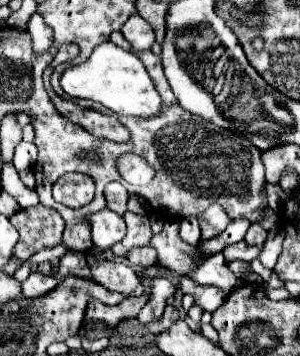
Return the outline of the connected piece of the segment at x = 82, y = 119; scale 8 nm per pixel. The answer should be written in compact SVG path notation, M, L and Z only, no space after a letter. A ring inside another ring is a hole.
M52 65L44 71L44 85L46 85L46 91L48 91L52 103L64 117L68 117L76 125L84 127L86 131L92 131L92 135L96 135L96 137L112 139L112 141L120 141L120 143L128 141L128 131L118 123L118 119L114 115L104 115L94 109L82 109L80 105L56 95L50 85L50 75L52 75Z

